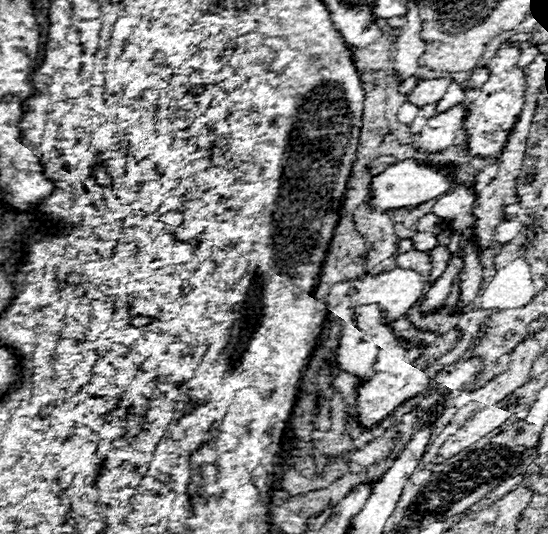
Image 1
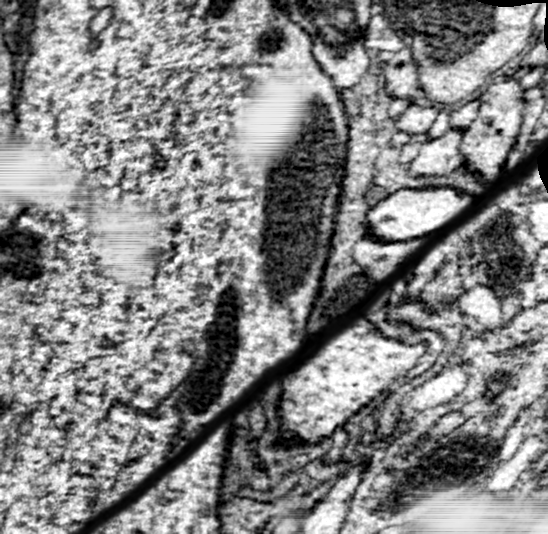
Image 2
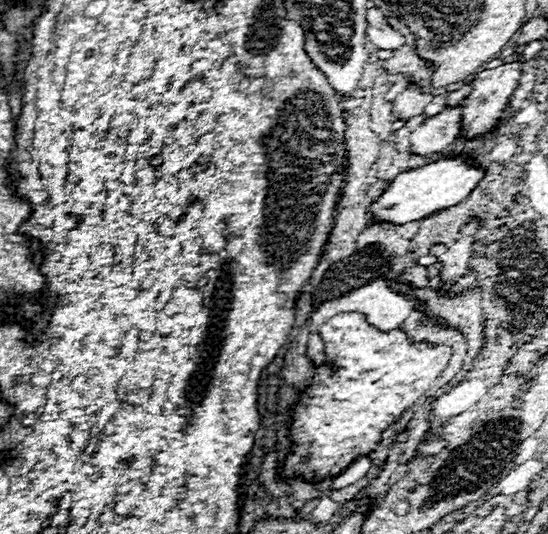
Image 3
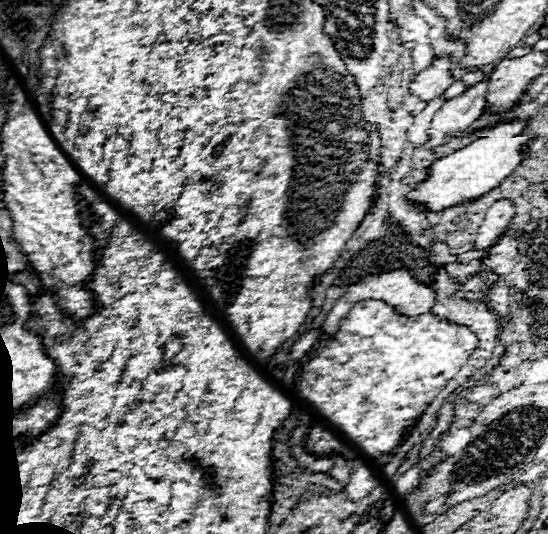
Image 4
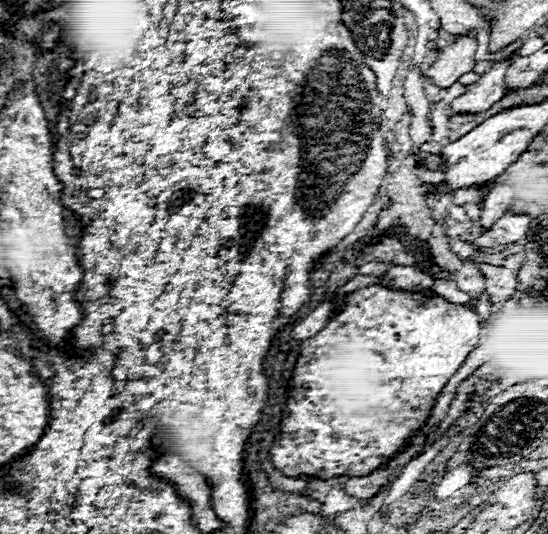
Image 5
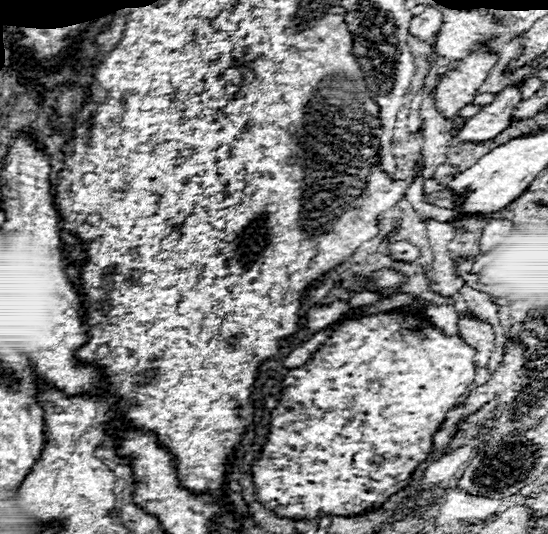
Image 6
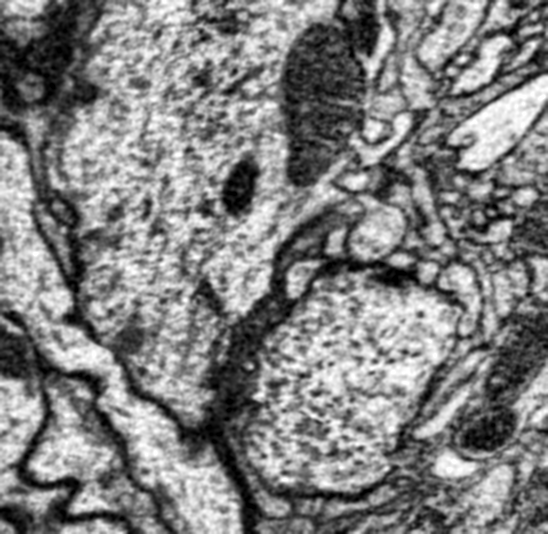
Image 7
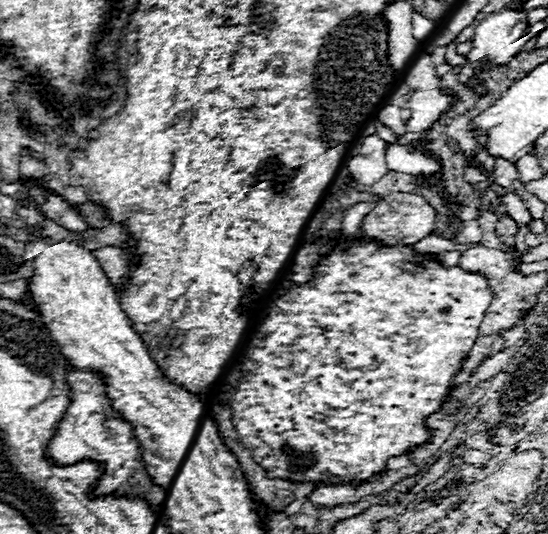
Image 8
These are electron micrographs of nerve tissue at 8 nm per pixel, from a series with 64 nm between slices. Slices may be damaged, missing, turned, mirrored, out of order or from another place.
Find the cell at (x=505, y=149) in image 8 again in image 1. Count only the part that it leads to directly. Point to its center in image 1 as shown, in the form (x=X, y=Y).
(x=409, y=182)

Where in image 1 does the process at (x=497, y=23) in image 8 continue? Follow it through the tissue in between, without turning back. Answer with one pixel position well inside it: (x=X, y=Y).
(x=441, y=132)

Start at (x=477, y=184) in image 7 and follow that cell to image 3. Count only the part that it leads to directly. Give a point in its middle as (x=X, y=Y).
(x=456, y=260)

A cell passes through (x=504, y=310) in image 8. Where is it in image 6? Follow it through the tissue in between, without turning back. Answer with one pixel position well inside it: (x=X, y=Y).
(x=481, y=335)

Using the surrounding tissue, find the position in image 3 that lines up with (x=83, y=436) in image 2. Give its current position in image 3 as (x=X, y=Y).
(x=83, y=437)

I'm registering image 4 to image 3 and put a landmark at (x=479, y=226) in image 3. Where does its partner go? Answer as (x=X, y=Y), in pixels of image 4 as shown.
(x=505, y=221)

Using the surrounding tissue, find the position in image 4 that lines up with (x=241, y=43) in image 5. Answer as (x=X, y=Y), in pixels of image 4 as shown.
(x=224, y=50)

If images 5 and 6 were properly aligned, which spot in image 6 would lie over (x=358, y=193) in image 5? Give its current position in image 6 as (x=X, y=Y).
(x=355, y=228)

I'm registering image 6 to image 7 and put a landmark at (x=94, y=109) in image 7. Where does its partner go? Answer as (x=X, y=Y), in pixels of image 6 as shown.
(x=114, y=145)

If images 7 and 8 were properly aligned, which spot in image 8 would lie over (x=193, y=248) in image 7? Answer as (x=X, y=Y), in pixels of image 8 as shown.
(x=233, y=247)

